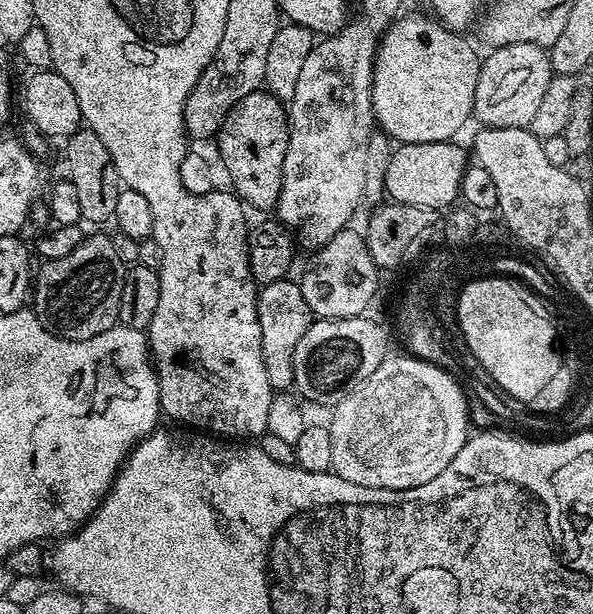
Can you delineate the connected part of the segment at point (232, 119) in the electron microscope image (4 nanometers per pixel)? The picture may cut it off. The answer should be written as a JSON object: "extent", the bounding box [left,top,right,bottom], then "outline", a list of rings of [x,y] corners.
{"extent":[215,88,289,211],"outline":[[[265,88],[243,96],[243,100],[239,100],[239,104],[235,104],[231,112],[227,112],[221,130],[217,133],[215,145],[221,153],[221,162],[225,165],[230,180],[233,181],[232,193],[236,194],[246,207],[254,206],[257,210],[269,211],[276,207],[283,184],[283,156],[287,156],[288,139],[289,120],[286,103],[281,102]]]}

